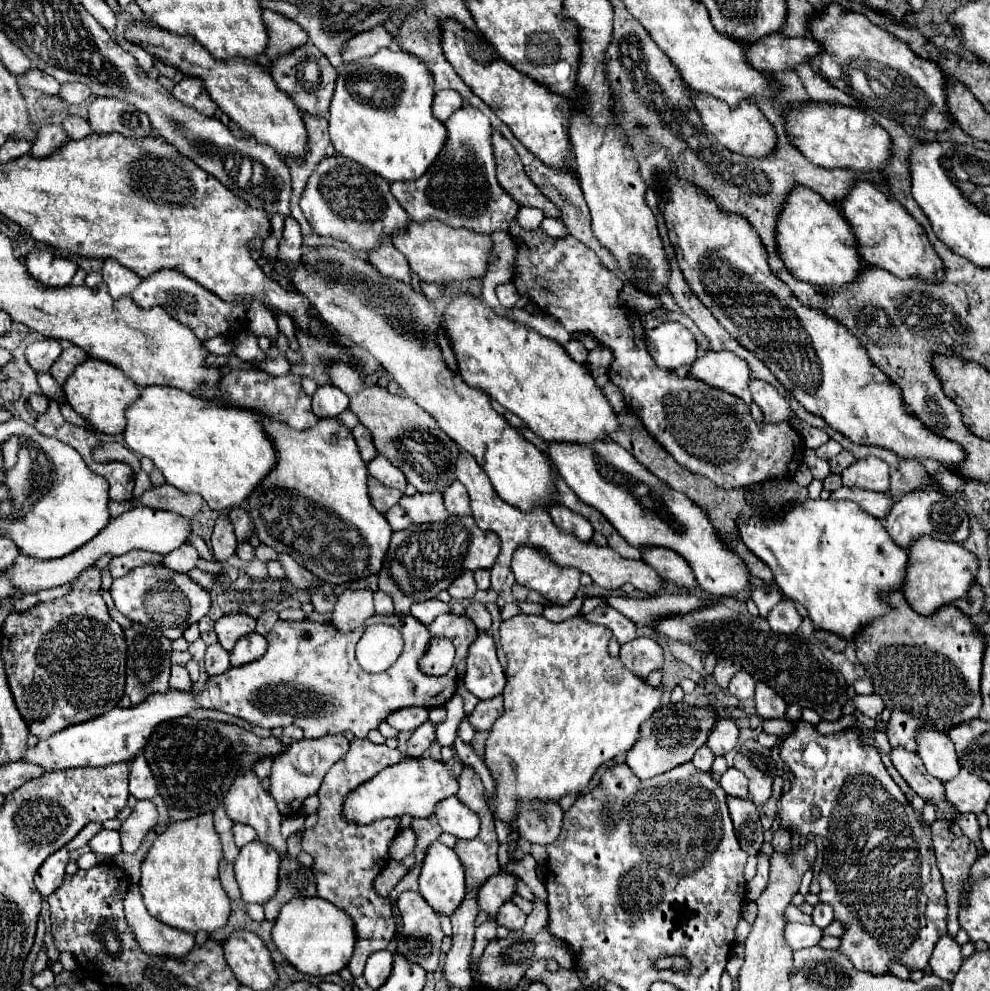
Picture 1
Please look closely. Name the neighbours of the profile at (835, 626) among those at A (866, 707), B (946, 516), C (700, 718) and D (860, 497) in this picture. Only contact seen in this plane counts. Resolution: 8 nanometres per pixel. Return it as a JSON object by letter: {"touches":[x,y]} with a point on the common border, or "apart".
{"A":"apart","B":{"touches":[891,537]},"C":"apart","D":{"touches":[859,507]}}

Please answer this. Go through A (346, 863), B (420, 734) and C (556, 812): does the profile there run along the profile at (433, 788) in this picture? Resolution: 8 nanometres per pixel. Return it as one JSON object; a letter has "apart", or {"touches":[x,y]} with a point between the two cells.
{"A":{"touches":[360,785]},"B":{"touches":[416,757]},"C":"apart"}

